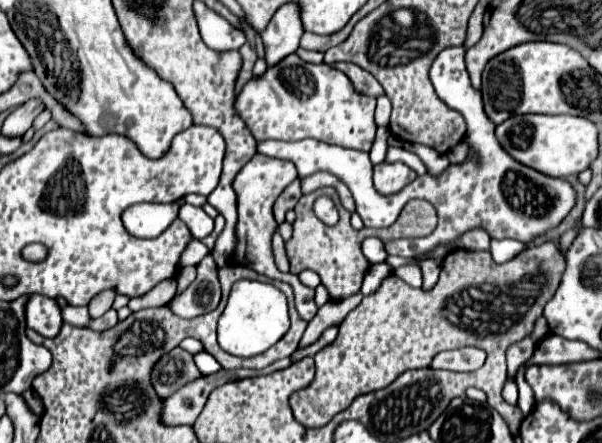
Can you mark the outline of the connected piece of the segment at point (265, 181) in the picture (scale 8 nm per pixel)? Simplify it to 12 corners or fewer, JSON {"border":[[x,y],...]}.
{"border":[[255,154],[233,182],[239,220],[229,264],[289,282],[303,320],[313,288],[275,266],[273,204],[297,178],[289,160]]}

